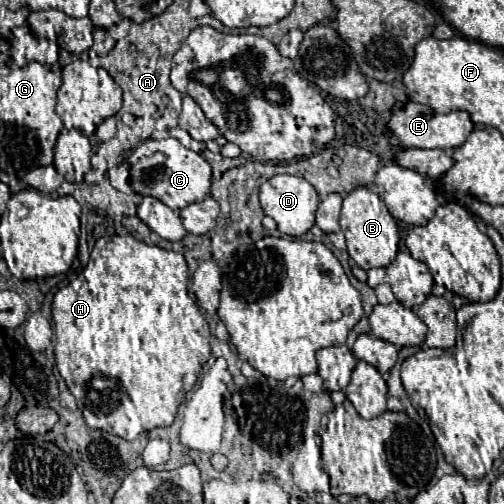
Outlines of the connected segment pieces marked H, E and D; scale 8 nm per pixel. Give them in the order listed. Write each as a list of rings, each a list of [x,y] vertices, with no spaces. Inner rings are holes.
[[[104,236],[96,242],[94,250],[90,253],[90,259],[86,267],[79,276],[68,284],[66,288],[58,290],[52,302],[52,320],[54,320],[54,334],[56,334],[56,346],[54,346],[54,356],[56,356],[56,366],[60,376],[64,378],[66,386],[78,400],[78,408],[82,410],[82,416],[90,428],[98,428],[110,434],[116,434],[124,440],[134,440],[140,432],[152,430],[158,426],[170,426],[174,422],[174,416],[178,412],[178,406],[184,398],[184,394],[194,386],[198,380],[198,374],[206,360],[210,358],[210,328],[204,316],[198,310],[196,300],[188,292],[188,264],[182,254],[164,250],[158,246],[148,246],[136,238],[128,236]]]
[[[406,102],[406,104],[396,104],[392,108],[392,120],[388,122],[388,128],[406,148],[454,150],[466,142],[466,138],[474,130],[474,124],[470,120],[470,114],[462,112],[462,110],[454,110],[450,114],[440,114],[440,112],[432,110],[430,106],[424,106],[418,102]]]
[[[276,174],[270,180],[266,180],[260,190],[260,206],[266,216],[274,218],[278,224],[278,230],[288,236],[304,236],[312,226],[314,226],[314,214],[320,204],[320,196],[316,194],[314,186],[304,180],[302,176],[294,174]]]

